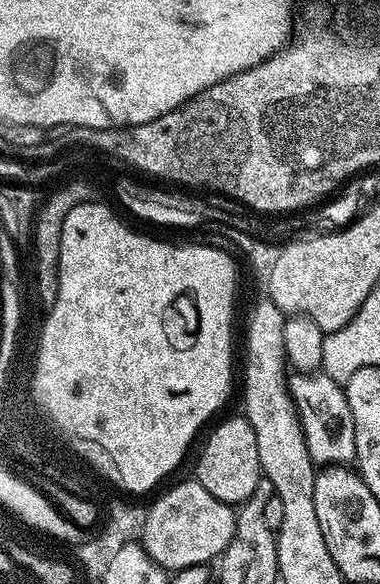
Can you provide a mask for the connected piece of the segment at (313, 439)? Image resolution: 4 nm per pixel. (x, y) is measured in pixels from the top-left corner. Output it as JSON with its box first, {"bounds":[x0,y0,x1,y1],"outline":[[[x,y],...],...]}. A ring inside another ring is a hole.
{"bounds":[288,372,355,467],"outline":[[[297,372],[288,379],[290,396],[301,421],[307,452],[318,467],[352,463],[355,452],[355,420],[342,383],[331,380],[324,372]]]}

